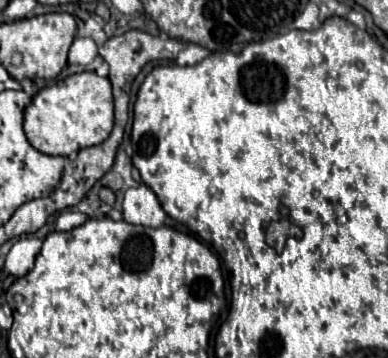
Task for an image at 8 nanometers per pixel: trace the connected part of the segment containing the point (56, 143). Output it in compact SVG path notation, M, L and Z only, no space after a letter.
M93 71L75 73L69 81L59 81L41 89L25 109L27 141L47 155L69 155L73 151L103 143L113 129L111 81Z

